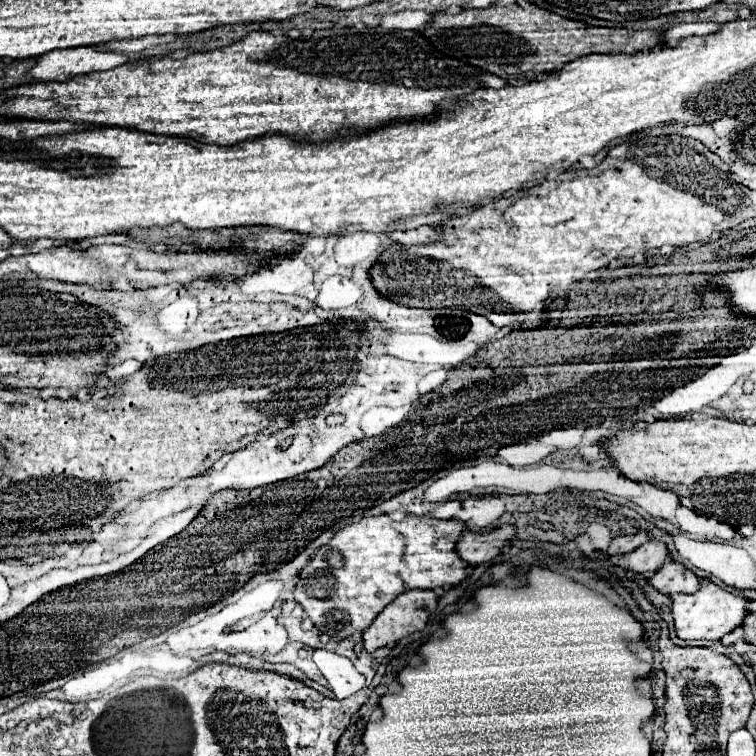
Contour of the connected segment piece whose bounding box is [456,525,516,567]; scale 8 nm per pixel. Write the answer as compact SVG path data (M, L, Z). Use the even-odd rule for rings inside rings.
M502 525L490 533L466 531L458 541L456 551L462 559L466 559L474 567L474 565L492 561L502 551L506 541L512 541L514 537L516 537L516 531L512 525Z

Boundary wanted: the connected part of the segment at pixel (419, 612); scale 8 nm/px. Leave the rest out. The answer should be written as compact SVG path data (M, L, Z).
M410 589L402 595L398 595L376 619L374 623L362 633L364 637L364 649L368 653L386 647L388 643L398 643L402 637L408 637L416 631L422 631L430 619L430 615L436 611L438 605L438 595L434 591L426 591L426 589Z

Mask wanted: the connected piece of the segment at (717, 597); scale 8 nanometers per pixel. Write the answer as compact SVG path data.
M706 583L702 585L696 593L692 595L672 595L672 617L674 617L674 629L676 635L680 639L712 639L718 641L720 637L724 637L726 633L734 631L738 625L742 625L744 617L746 617L746 603L748 599L744 599L742 595L730 593L714 583Z

